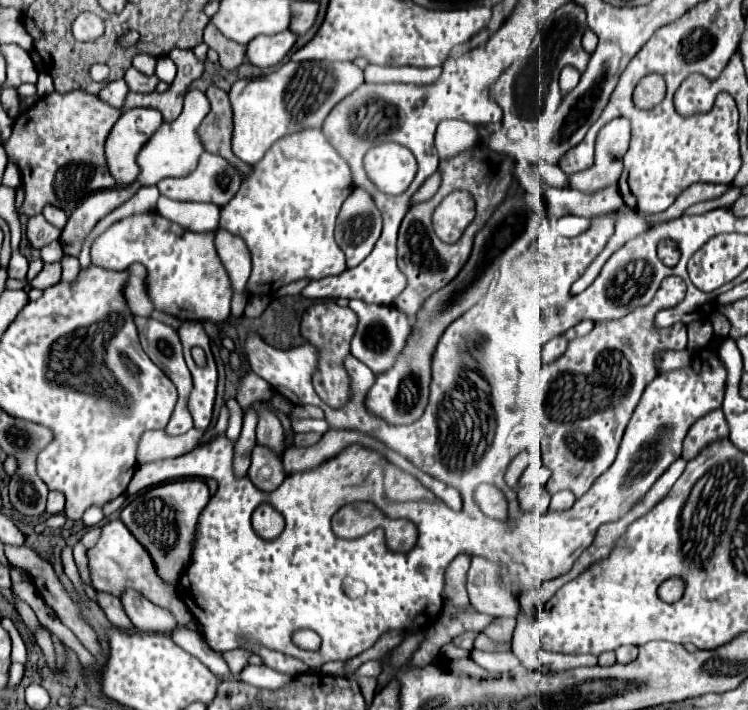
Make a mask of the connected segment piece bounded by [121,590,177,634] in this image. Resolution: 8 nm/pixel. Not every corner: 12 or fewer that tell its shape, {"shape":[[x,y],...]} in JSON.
{"shape":[[135,590],[121,602],[141,632],[171,634],[177,620]]}

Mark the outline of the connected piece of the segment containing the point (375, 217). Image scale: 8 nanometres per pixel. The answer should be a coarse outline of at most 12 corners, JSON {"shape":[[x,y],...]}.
{"shape":[[365,190],[343,202],[335,242],[347,268],[369,256],[381,212]]}

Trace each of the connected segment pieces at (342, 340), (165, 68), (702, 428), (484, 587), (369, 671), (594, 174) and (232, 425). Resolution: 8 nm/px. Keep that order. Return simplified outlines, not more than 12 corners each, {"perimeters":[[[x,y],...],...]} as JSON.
{"perimeters":[[[333,300],[303,314],[301,336],[319,356],[315,392],[347,402],[343,358],[357,314]],[[167,56],[157,60],[155,76],[171,84],[175,64]],[[721,410],[693,424],[683,442],[689,462],[705,446],[729,436]],[[471,556],[467,592],[483,614],[517,614],[501,568]],[[369,660],[357,670],[361,676],[379,676],[381,662]],[[613,118],[597,134],[595,164],[567,186],[595,194],[619,182],[631,124]],[[235,398],[227,400],[231,418],[227,438],[235,442],[241,432],[243,412]]]}

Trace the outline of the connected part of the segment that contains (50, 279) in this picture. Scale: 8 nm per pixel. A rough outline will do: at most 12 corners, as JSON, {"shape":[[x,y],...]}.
{"shape":[[61,262],[43,266],[31,286],[45,290],[61,280]]}

